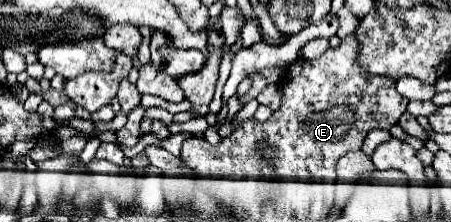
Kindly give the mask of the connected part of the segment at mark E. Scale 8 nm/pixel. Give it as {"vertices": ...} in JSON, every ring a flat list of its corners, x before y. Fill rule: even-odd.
{"vertices":[[350,34,342,40,338,48,326,50,318,60,298,58,286,68,286,74,280,82,282,104,266,122,244,122,230,136,222,138,220,144,212,146,204,138,188,138,182,144,182,160,198,174,212,178,280,178,280,180,336,180,336,162,340,156,360,150,364,136,372,128,390,130,402,112,406,110,408,98,400,96,394,88,392,78,372,76,362,72,356,64,356,36]]}

